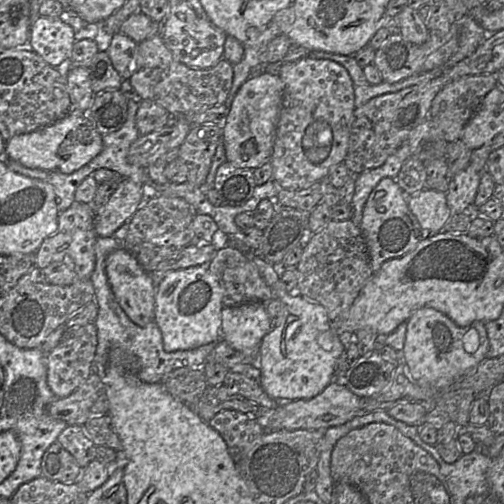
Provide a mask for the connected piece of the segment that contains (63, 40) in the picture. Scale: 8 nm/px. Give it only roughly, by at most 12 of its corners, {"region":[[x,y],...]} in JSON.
{"region":[[59,17],[31,23],[28,45],[53,67],[70,59],[73,28]]}

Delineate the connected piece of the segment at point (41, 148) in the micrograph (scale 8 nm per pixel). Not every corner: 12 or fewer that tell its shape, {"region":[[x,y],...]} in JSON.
{"region":[[86,114],[6,141],[28,168],[70,174],[96,157],[102,134]]}

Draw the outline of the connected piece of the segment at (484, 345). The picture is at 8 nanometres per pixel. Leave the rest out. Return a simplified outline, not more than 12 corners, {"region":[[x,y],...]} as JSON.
{"region":[[433,308],[406,322],[402,362],[438,390],[488,358],[485,322]]}

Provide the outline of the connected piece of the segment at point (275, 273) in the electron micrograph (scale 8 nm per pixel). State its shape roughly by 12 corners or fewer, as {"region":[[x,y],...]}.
{"region":[[218,231],[257,268],[283,303],[280,324],[259,346],[266,394],[311,399],[332,380],[345,351],[326,309],[292,296],[270,264]]}

